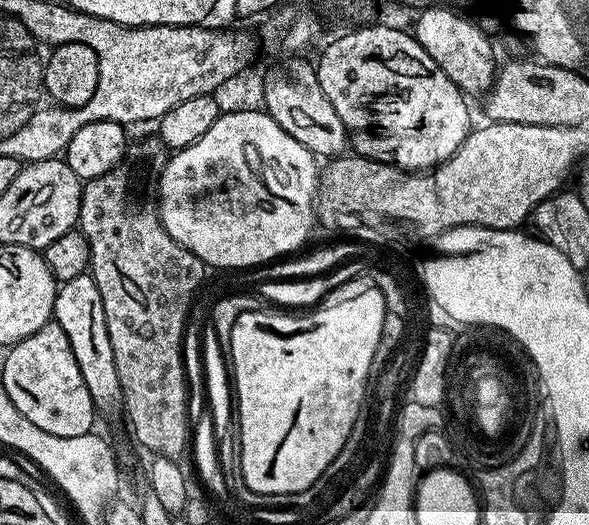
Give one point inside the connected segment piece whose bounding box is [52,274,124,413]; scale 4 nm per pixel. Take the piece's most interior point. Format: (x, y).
(78, 307)

